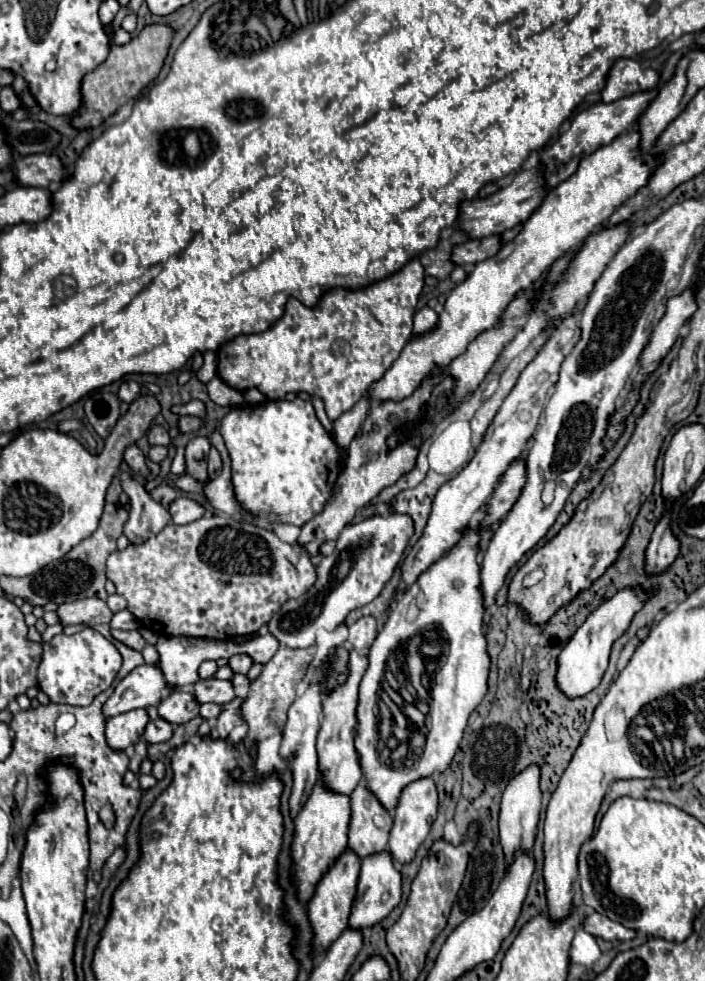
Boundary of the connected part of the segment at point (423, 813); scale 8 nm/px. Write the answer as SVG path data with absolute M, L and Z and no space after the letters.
M421 777L413 783L409 783L401 795L399 795L399 803L395 807L393 813L393 829L389 835L389 851L393 855L393 859L397 859L399 863L409 863L415 857L417 847L425 841L425 837L429 835L431 823L437 817L437 785L433 777Z

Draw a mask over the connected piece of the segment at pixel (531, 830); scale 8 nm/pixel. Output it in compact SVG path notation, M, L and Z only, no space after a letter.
M529 765L529 769L523 769L519 775L515 775L503 791L501 813L499 813L499 837L501 837L503 851L505 851L505 859L509 863L513 861L515 849L531 849L533 847L535 829L539 823L539 811L541 811L539 777L541 777L541 769L537 769L537 765Z

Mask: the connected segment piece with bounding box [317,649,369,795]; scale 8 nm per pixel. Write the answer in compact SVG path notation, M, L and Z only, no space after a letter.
M353 649L349 653L347 679L343 683L337 683L323 699L323 719L321 719L321 731L317 737L319 771L323 773L323 781L329 789L345 795L351 795L351 791L363 779L361 763L357 761L357 749L353 749L353 737L357 737L357 693L359 693L359 683L367 665L369 665L367 655L361 655L359 651Z

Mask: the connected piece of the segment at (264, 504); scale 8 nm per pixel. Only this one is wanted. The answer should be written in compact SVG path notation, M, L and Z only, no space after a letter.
M295 399L271 401L259 407L235 407L221 419L219 431L231 457L231 483L235 499L249 513L249 519L265 521L267 525L289 523L303 527L309 519L321 513L333 497L345 455L341 453L335 437L317 419L311 401Z

